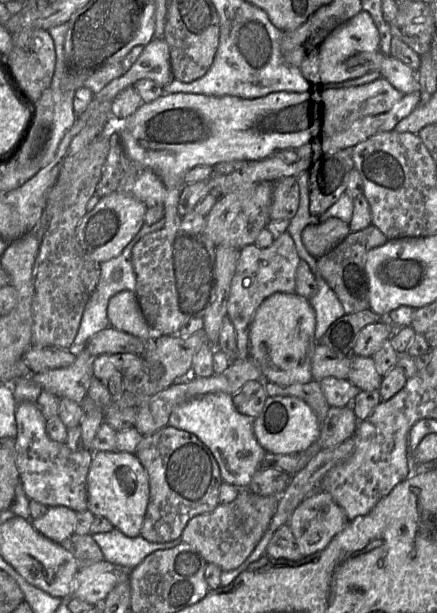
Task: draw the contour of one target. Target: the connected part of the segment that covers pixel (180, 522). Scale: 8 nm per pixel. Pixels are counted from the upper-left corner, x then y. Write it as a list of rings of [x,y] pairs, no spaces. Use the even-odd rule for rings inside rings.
[[[166,426],[144,436],[134,453],[146,470],[150,495],[140,536],[153,543],[180,539],[188,521],[218,505],[219,466],[210,449],[194,434]]]

